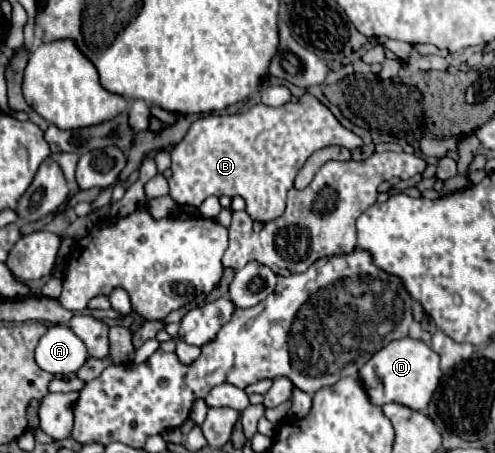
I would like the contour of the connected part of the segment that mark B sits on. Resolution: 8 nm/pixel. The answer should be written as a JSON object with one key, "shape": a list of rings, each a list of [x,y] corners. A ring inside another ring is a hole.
{"shape":[[[309,92],[297,102],[277,108],[255,104],[241,114],[203,116],[191,124],[185,138],[171,150],[173,176],[169,178],[169,196],[179,204],[199,206],[211,194],[237,194],[245,200],[251,220],[267,224],[285,212],[285,196],[311,152],[327,146],[355,150],[363,146],[363,140],[341,126],[333,112]]]}

